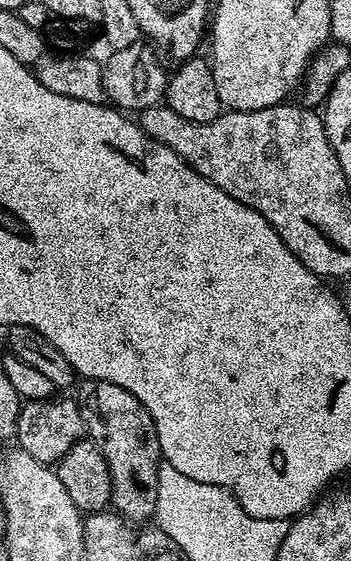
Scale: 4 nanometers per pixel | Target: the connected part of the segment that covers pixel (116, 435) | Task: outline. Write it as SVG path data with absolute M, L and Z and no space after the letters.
M85 379L80 384L76 386L75 400L83 415L88 440L97 445L110 468L112 508L130 523L148 522L145 520L155 514L159 467L163 463L155 423L147 407L131 391L123 391L123 387L106 381Z

